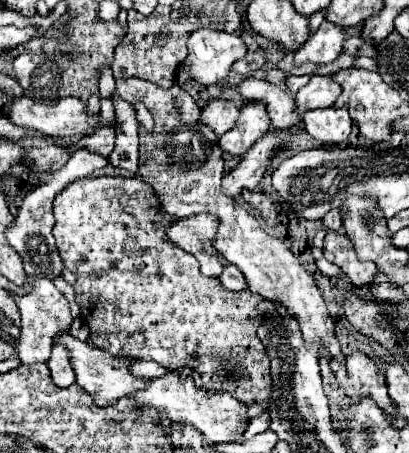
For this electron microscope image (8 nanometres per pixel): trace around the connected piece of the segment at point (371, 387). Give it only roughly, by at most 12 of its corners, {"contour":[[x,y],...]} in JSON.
{"contour":[[361,350],[329,366],[351,400],[373,398],[391,418],[385,376]]}

